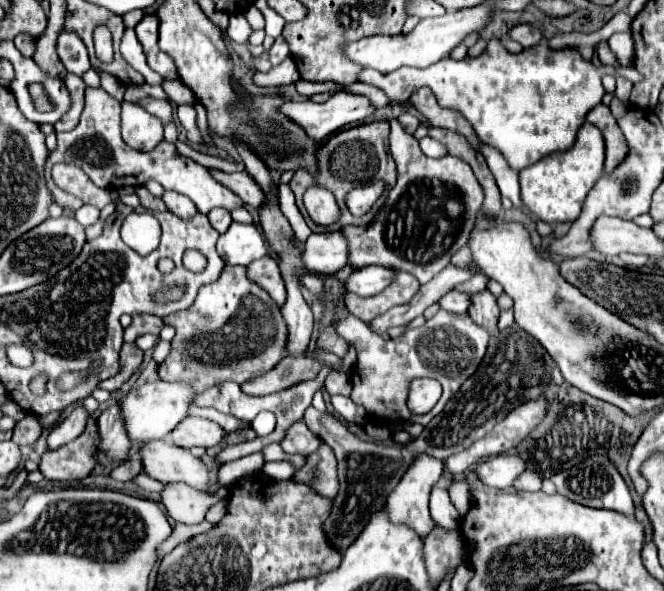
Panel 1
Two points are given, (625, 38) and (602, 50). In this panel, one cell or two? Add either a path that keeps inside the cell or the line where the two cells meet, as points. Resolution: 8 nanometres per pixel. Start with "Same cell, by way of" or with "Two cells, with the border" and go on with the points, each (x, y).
Two cells, with the border (607, 41), (608, 45), (610, 45), (612, 53), (614, 53), (615, 55), (616, 61), (618, 61), (618, 63), (620, 63), (622, 67)

